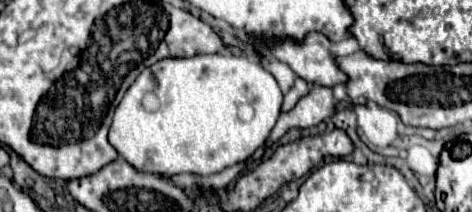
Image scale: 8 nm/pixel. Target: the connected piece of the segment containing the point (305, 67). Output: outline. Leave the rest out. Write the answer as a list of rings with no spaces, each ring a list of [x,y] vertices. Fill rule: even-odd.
[[[311,32],[303,44],[283,40],[281,44],[269,44],[269,50],[309,84],[333,88],[349,82],[349,76],[335,62],[331,40],[319,32]]]

